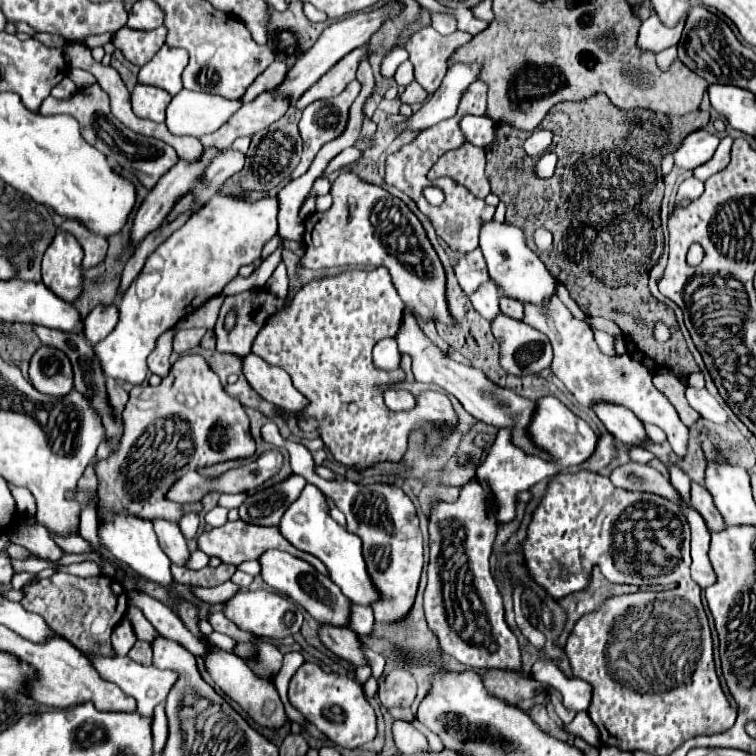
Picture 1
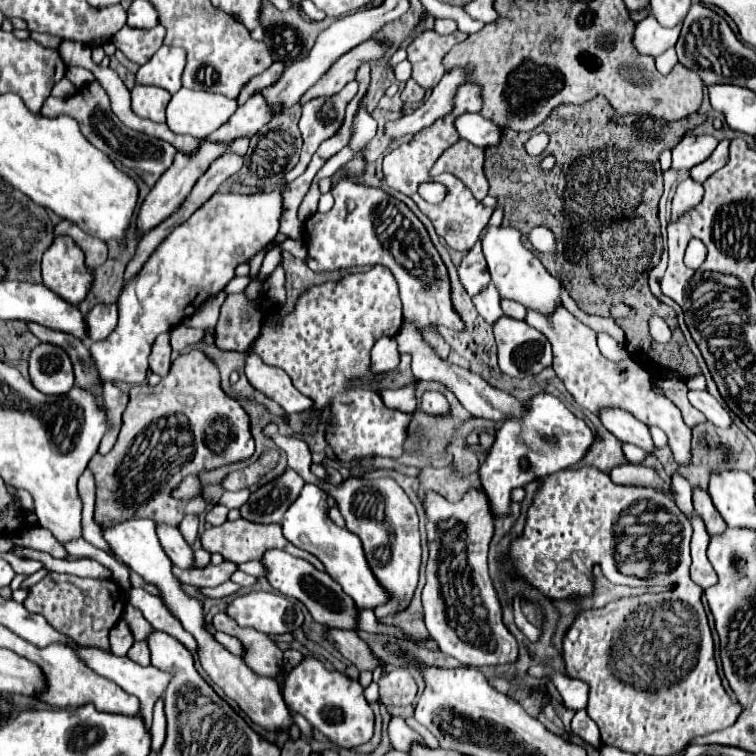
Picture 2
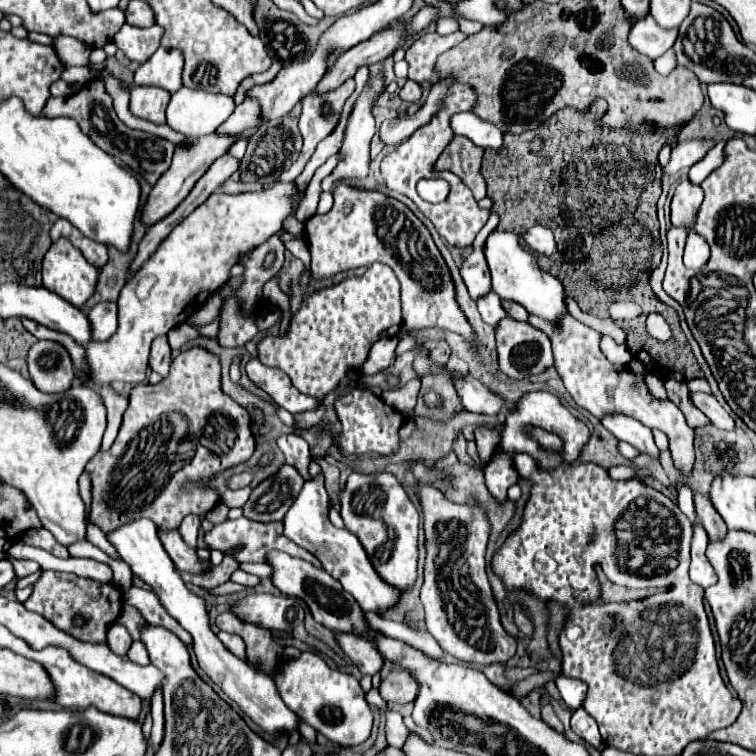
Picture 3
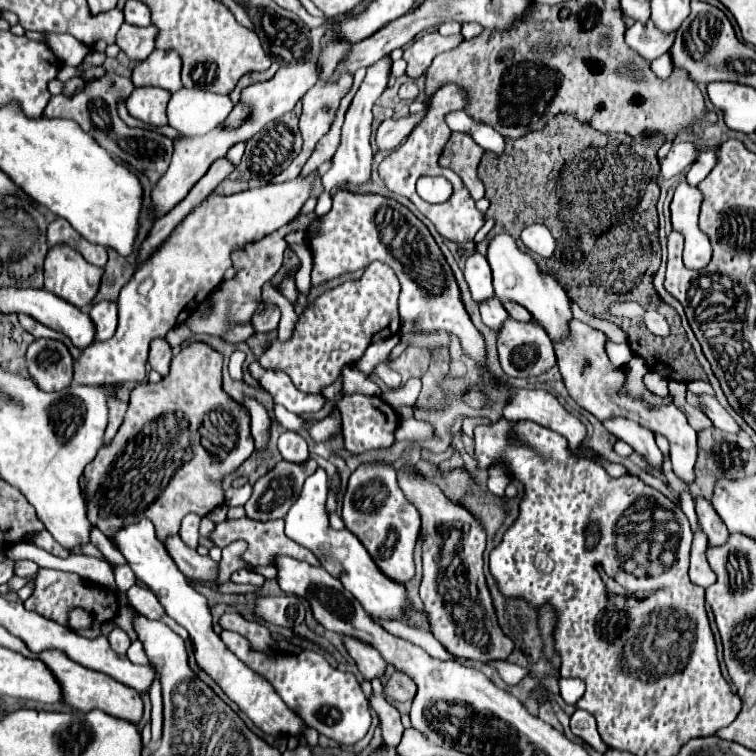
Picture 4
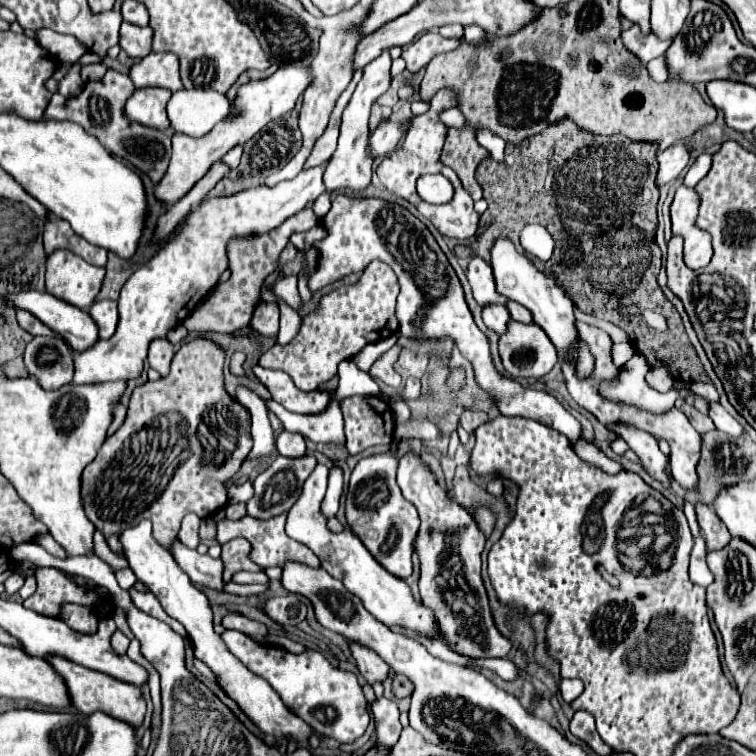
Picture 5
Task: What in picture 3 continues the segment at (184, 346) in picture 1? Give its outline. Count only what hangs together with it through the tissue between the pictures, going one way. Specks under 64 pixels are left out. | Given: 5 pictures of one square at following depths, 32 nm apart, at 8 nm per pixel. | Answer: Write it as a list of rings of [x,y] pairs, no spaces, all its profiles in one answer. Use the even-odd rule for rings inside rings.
[[[180,324],[168,332],[168,340],[170,340],[172,350],[182,350],[190,340],[196,340],[198,336],[200,336],[200,332],[188,324]]]

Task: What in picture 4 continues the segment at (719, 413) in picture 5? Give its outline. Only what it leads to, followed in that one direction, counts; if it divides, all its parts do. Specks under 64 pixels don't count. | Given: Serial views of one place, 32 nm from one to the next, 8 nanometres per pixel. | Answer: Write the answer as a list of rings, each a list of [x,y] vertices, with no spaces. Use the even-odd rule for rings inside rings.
[[[700,394],[700,408],[704,410],[704,414],[712,420],[712,424],[724,432],[738,432],[738,424],[736,420],[718,404],[718,400],[714,396],[708,394]]]

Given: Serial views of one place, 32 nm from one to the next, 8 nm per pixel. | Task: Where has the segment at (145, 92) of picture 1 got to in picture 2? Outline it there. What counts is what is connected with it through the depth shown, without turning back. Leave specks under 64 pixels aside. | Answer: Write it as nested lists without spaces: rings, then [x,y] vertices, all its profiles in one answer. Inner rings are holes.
[[[136,84],[132,90],[132,112],[140,118],[148,118],[152,122],[166,122],[166,102],[170,102],[170,94],[162,88]]]

